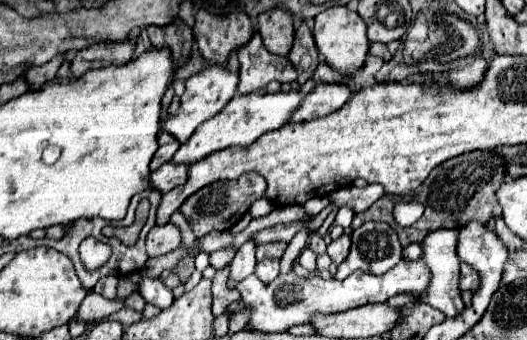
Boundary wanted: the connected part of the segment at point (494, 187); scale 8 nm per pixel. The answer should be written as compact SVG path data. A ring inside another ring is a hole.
M476 150L476 152L456 156L452 160L446 160L444 164L436 166L430 172L430 176L426 178L426 182L422 186L418 186L414 196L384 194L382 198L378 198L366 212L354 216L352 230L360 228L368 220L386 222L396 230L398 240L402 242L402 248L404 248L412 242L420 242L430 230L436 230L436 228L462 228L474 220L488 224L488 220L492 220L492 218L496 218L496 220L502 218L502 208L498 204L496 192L498 192L498 186L502 186L502 182L506 182L510 178L504 170L506 170L506 166L502 168L502 156L494 154L494 150ZM404 200L416 200L426 206L422 218L408 228L398 226L392 218L392 208L396 206L396 202L404 202Z

